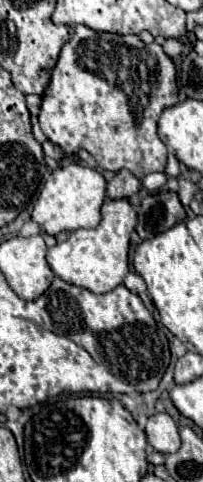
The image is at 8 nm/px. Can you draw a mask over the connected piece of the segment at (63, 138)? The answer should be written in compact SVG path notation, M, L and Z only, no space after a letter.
M75 25L75 35L65 43L65 47L61 49L61 55L59 55L59 61L53 69L53 75L51 75L51 81L43 93L43 105L41 105L41 113L39 113L39 123L41 123L41 129L43 133L47 135L49 141L53 141L55 145L59 145L65 153L77 153L81 149L89 151L97 165L105 171L121 171L121 169L127 169L131 171L133 175L137 175L137 179L145 177L147 173L153 173L153 171L163 171L165 169L165 163L167 163L167 147L165 143L159 139L157 135L157 119L161 115L161 111L169 105L175 105L177 103L177 95L179 95L179 87L177 87L177 69L175 69L175 63L173 59L163 51L161 45L157 43L143 43L139 39L139 35L117 35L117 33L99 33L99 31L93 31L85 25Z

